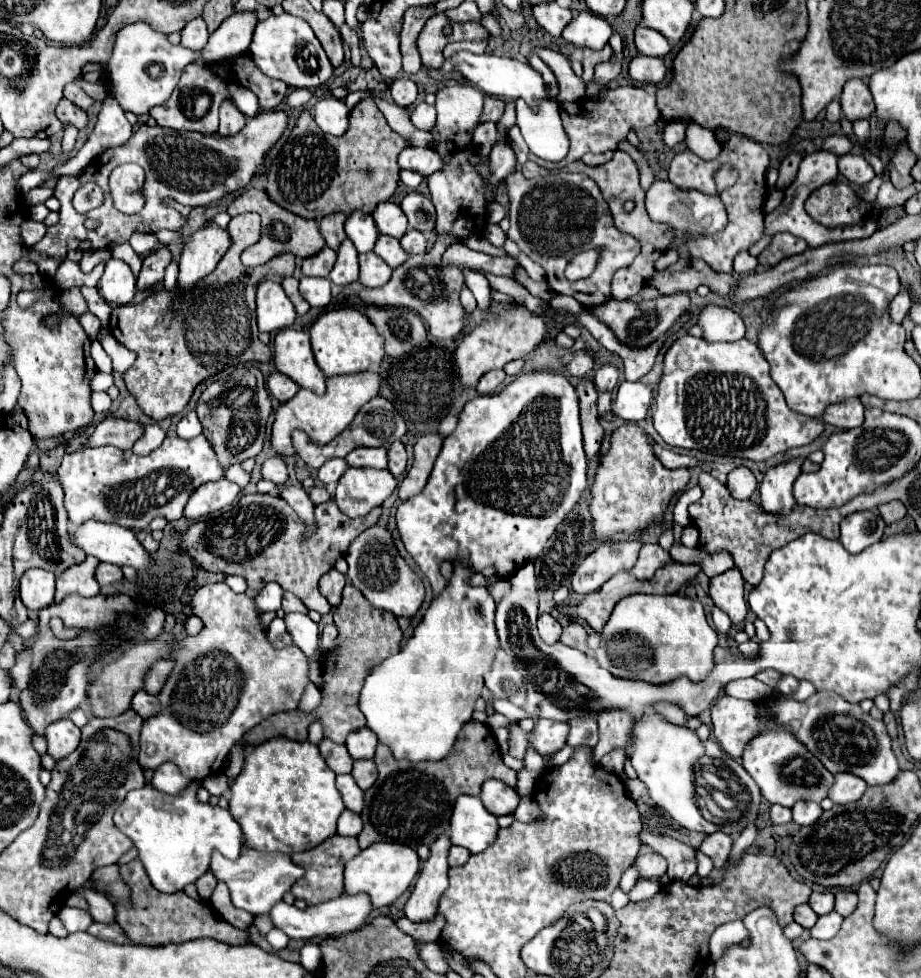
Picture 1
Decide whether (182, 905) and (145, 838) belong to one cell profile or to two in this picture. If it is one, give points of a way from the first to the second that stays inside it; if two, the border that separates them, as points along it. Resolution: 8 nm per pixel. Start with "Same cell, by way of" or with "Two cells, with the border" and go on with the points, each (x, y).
Two cells, with the border (138, 859), (142, 862), (151, 884), (159, 892), (174, 894), (175, 892), (183, 891)

